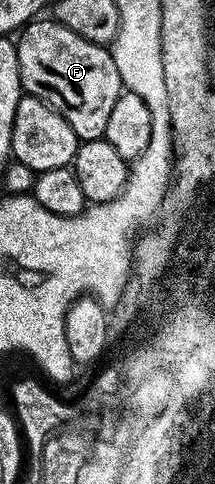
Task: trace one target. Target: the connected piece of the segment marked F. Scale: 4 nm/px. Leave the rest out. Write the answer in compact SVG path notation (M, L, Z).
M33 19L19 30L16 50L20 87L27 96L42 99L76 132L81 142L98 141L106 131L110 111L118 103L122 86L111 52L95 45L55 19Z

